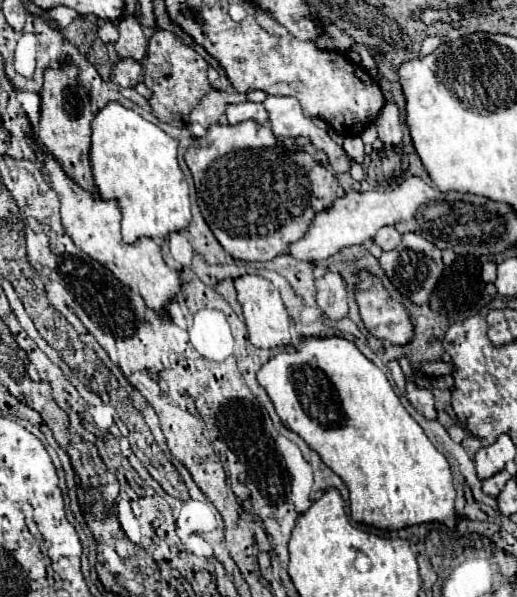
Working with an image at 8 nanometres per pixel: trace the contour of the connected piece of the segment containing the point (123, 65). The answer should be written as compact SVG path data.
M120 60L120 62L114 66L110 78L112 78L112 82L118 84L120 88L136 86L138 82L144 80L144 76L142 76L142 66L140 66L138 62L134 62L134 60Z

